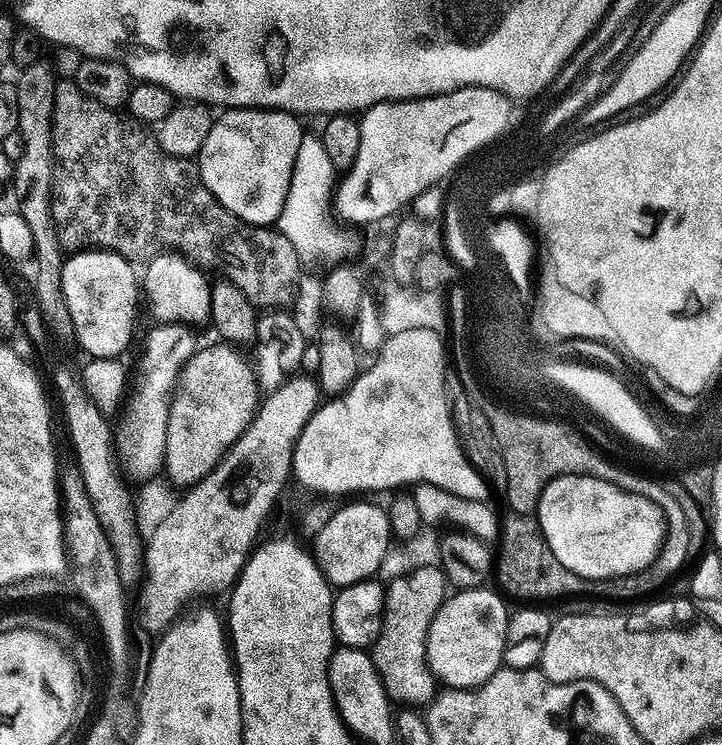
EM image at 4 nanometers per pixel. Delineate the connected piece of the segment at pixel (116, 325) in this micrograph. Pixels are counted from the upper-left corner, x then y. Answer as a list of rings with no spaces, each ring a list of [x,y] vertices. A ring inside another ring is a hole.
[[[76,250],[63,261],[62,294],[73,322],[74,340],[88,351],[89,357],[119,357],[132,340],[136,300],[138,304],[138,272],[132,268],[129,260],[105,250]]]

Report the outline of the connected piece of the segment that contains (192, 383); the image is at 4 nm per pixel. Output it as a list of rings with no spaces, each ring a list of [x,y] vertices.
[[[215,343],[209,348],[197,347],[177,376],[169,399],[162,468],[167,479],[176,486],[197,484],[212,471],[256,415],[258,395],[251,366],[232,349],[235,347],[231,343]]]

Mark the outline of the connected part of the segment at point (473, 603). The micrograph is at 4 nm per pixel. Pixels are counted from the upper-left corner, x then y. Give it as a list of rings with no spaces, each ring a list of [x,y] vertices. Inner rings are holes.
[[[488,586],[456,590],[436,611],[430,622],[426,654],[432,675],[441,685],[476,688],[502,667],[510,608],[504,605],[505,597],[496,592],[491,592]]]

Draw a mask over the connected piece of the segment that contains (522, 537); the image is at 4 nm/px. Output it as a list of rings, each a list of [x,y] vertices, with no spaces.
[[[508,514],[503,517],[500,525],[498,541],[500,553],[494,556],[494,580],[501,584],[509,597],[521,596],[524,602],[544,602],[540,600],[556,600],[561,598],[599,598],[604,601],[629,600],[636,602],[641,599],[636,592],[636,572],[629,576],[617,576],[614,580],[591,580],[574,574],[574,570],[566,570],[558,558],[550,550],[533,517],[528,514]]]

